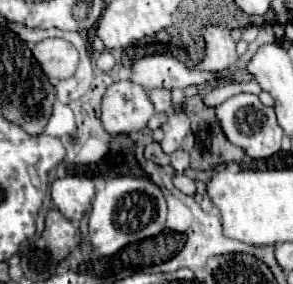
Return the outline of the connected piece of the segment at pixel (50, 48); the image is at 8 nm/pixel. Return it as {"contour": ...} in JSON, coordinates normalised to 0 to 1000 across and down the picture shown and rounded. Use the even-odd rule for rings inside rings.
{"contour":[[[164,134],[130,148],[109,190],[171,275],[239,275],[259,254],[266,176],[212,134]]]}

